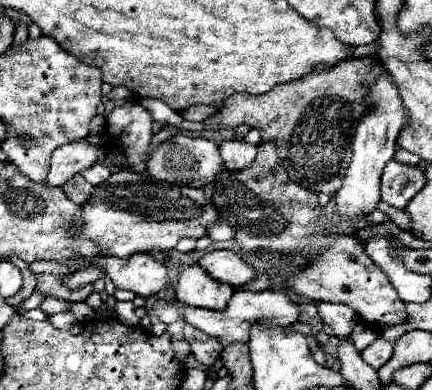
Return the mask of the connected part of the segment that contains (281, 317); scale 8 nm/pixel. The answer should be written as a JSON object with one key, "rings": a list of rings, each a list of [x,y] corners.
{"rings":[[[235,290],[225,312],[195,308],[195,306],[187,306],[179,300],[163,300],[163,298],[157,298],[149,312],[155,314],[159,318],[159,322],[163,322],[163,324],[183,320],[183,322],[191,324],[193,328],[217,338],[221,342],[221,346],[247,344],[249,342],[249,330],[251,330],[253,322],[265,322],[267,326],[275,326],[275,324],[293,324],[299,318],[297,304],[285,292],[277,292],[277,290],[263,290],[263,292]]]}

